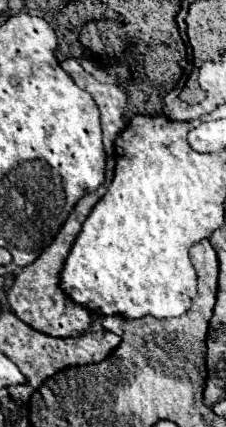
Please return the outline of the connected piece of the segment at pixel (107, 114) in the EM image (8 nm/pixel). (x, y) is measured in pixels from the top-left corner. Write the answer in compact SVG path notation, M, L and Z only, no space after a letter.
M66 59L60 63L62 69L76 81L78 87L86 89L100 113L102 113L102 141L104 141L104 151L108 157L114 157L114 139L118 133L124 129L124 107L126 107L126 91L118 85L102 85L98 83L90 73L82 69L82 65L76 59Z

